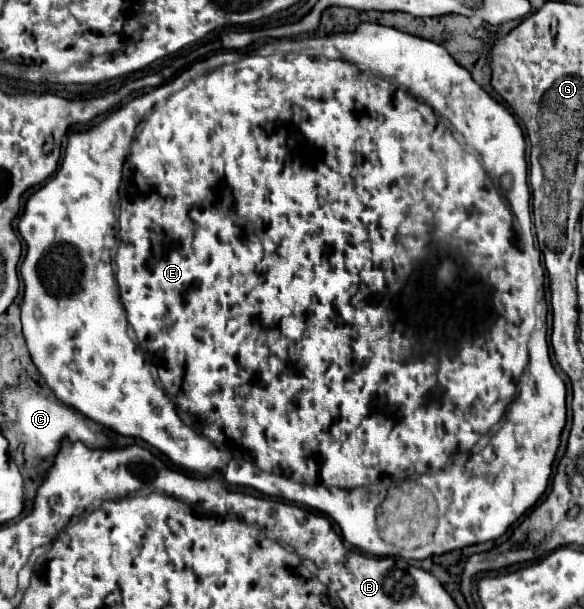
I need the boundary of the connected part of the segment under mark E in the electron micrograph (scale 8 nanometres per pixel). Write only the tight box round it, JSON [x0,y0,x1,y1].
[17,24,567,560]

